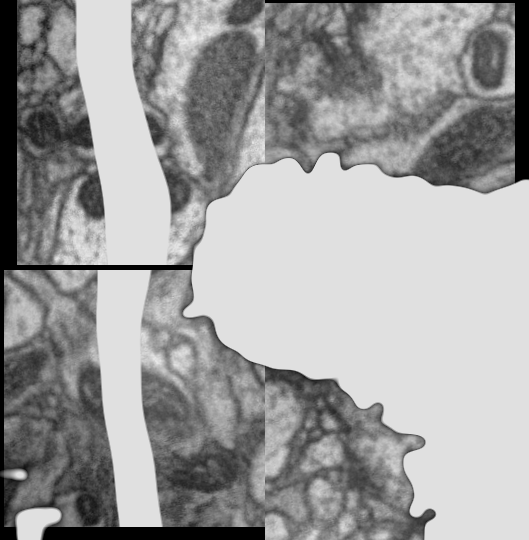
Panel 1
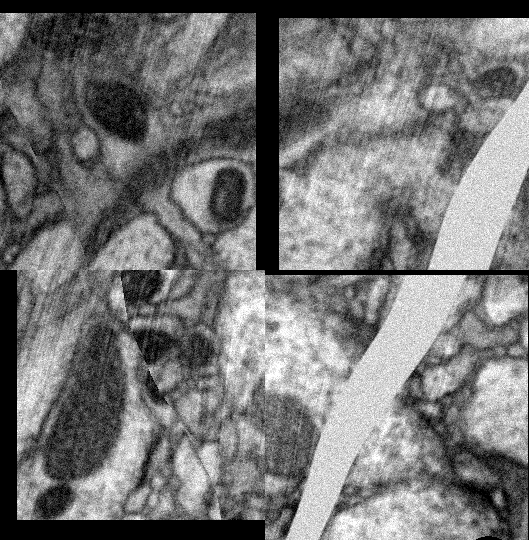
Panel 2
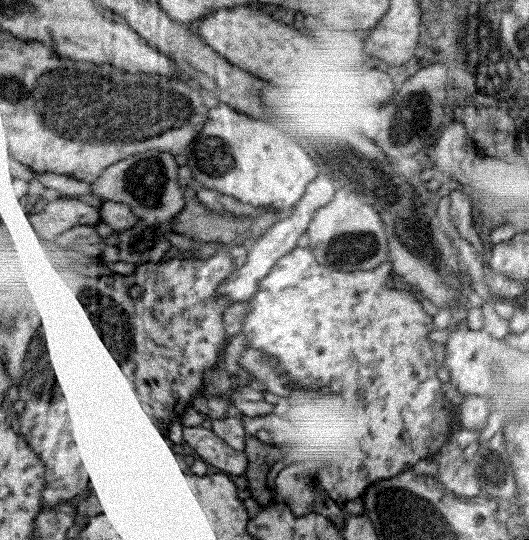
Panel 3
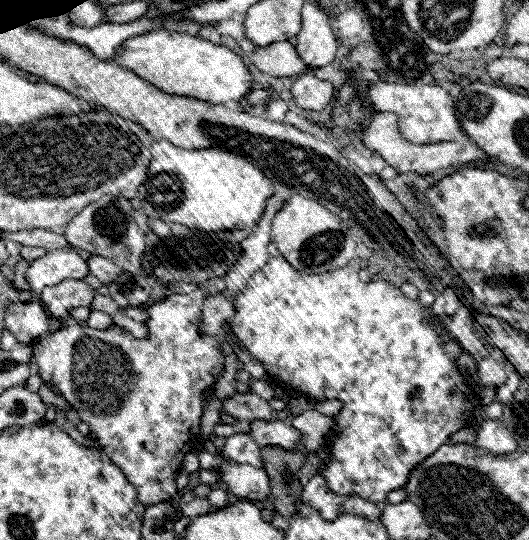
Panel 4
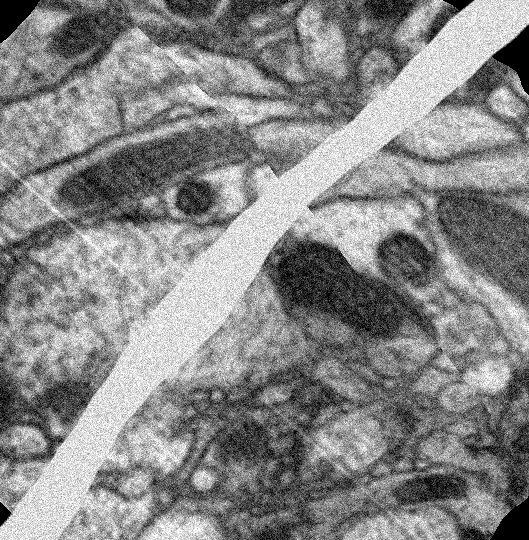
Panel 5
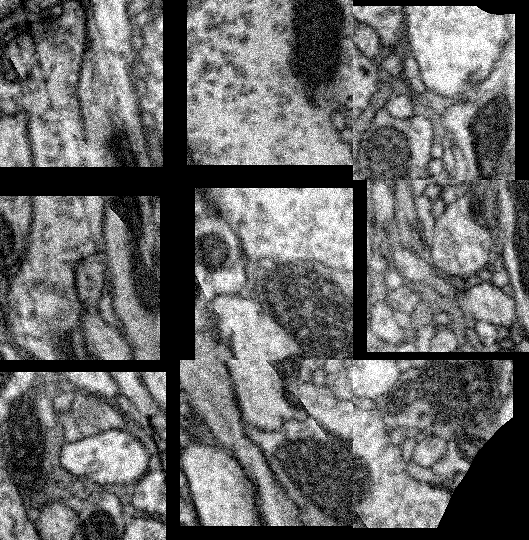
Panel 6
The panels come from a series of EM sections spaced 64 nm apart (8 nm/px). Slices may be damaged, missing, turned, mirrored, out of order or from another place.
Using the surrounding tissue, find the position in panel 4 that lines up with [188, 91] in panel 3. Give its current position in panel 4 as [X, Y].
[131, 129]

